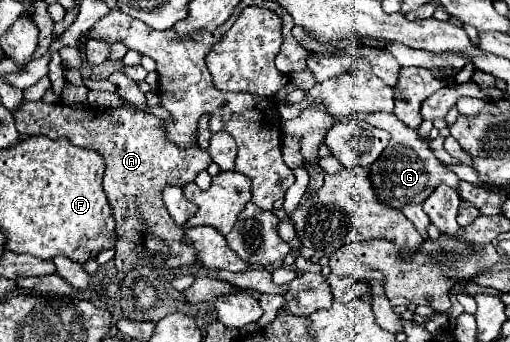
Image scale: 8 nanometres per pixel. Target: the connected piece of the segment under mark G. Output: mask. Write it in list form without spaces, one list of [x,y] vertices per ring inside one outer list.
[[[357,114],[355,118],[359,120],[367,120],[371,126],[383,128],[391,134],[391,142],[387,144],[387,148],[383,150],[381,158],[377,158],[371,168],[369,168],[369,180],[373,184],[373,190],[377,194],[377,198],[385,204],[385,206],[407,206],[407,204],[423,204],[423,200],[433,192],[433,188],[443,182],[451,186],[456,192],[459,188],[460,179],[445,166],[441,166],[441,162],[435,158],[435,154],[429,150],[425,140],[419,140],[417,132],[407,128],[403,122],[397,120],[397,116],[393,114]]]

